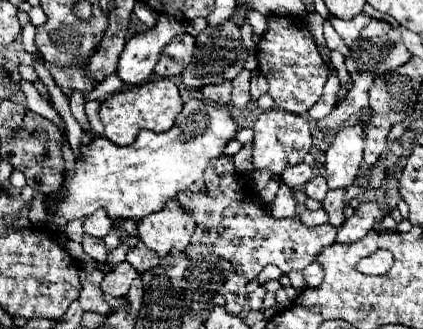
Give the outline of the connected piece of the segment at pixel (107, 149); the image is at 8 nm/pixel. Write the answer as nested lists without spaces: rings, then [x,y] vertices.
[[[190,98],[184,104],[184,110],[180,112],[180,116],[176,118],[176,124],[168,130],[168,132],[150,132],[150,130],[142,130],[136,138],[136,142],[132,142],[130,146],[116,146],[112,142],[108,142],[108,138],[98,136],[92,140],[90,146],[82,146],[82,160],[76,160],[76,174],[74,178],[66,178],[64,180],[64,188],[68,190],[68,196],[62,200],[56,200],[52,204],[52,212],[56,212],[58,216],[64,216],[66,220],[74,220],[74,218],[86,218],[90,214],[94,214],[98,208],[104,208],[108,212],[110,218],[128,218],[128,220],[140,220],[146,214],[152,214],[156,210],[162,210],[166,206],[168,200],[176,198],[178,192],[190,190],[190,192],[204,192],[204,170],[210,164],[212,158],[218,158],[224,154],[224,148],[228,146],[230,140],[236,138],[236,132],[240,130],[240,126],[236,124],[236,120],[230,116],[230,112],[226,108],[214,106],[206,100],[198,100],[198,98]]]

